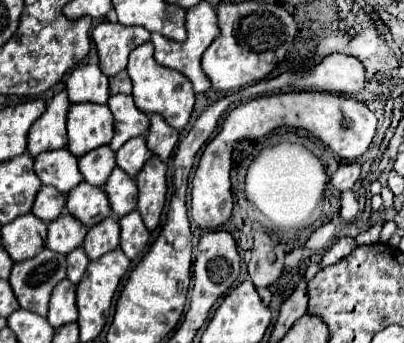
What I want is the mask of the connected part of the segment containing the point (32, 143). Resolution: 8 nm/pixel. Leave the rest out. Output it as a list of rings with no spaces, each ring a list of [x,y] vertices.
[[[61,91],[51,99],[45,113],[29,129],[27,153],[31,157],[37,157],[43,151],[61,149],[67,145],[67,129],[65,129],[67,109],[69,109],[69,99],[65,91]]]

